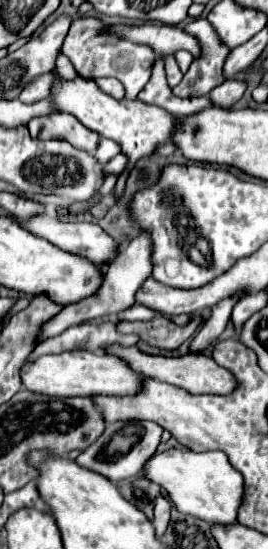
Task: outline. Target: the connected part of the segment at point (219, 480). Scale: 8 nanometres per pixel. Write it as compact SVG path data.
M167 450L155 454L145 464L145 478L157 482L169 492L171 502L179 512L191 514L205 522L229 526L237 524L239 508L243 504L245 480L241 472L237 472L223 452L191 452L191 450Z

